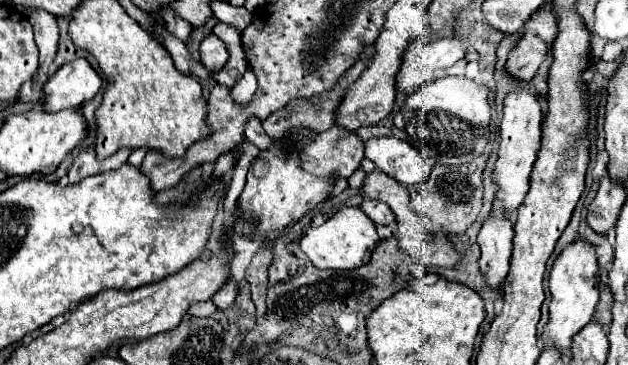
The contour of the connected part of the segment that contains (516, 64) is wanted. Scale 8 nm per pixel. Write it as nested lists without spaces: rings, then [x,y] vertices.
[[[525,31],[519,45],[515,45],[515,49],[509,53],[507,73],[515,75],[521,81],[531,81],[539,65],[547,59],[547,55],[549,55],[549,45],[539,35]]]

